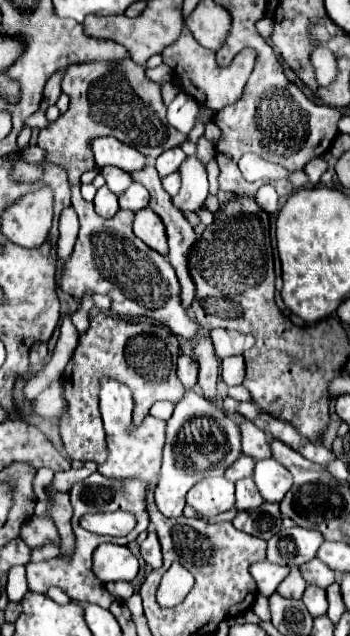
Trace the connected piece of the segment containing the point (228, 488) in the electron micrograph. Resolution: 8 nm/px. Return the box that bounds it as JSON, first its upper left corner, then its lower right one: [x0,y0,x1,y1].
[187,477,235,515]

